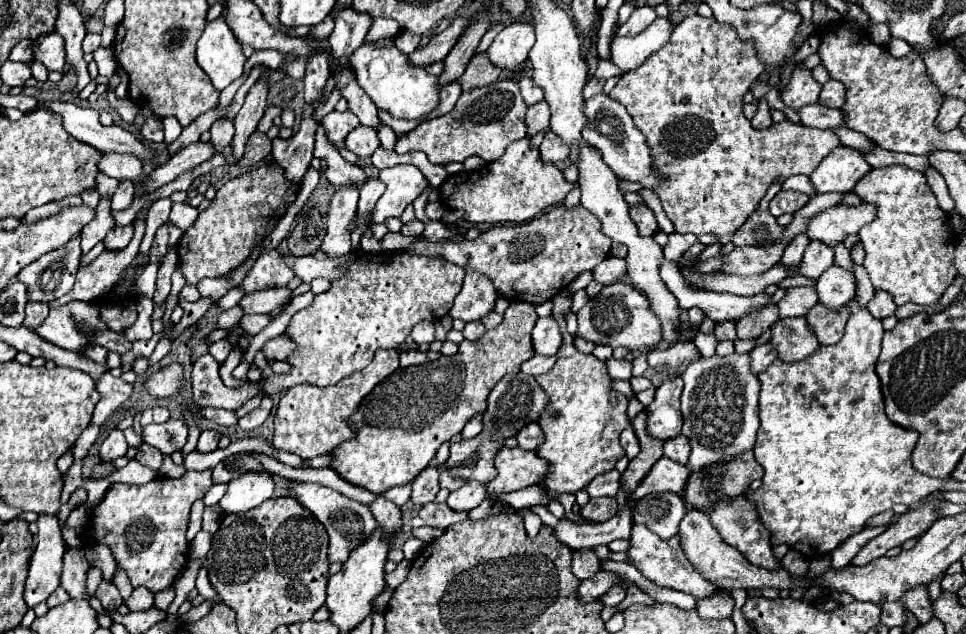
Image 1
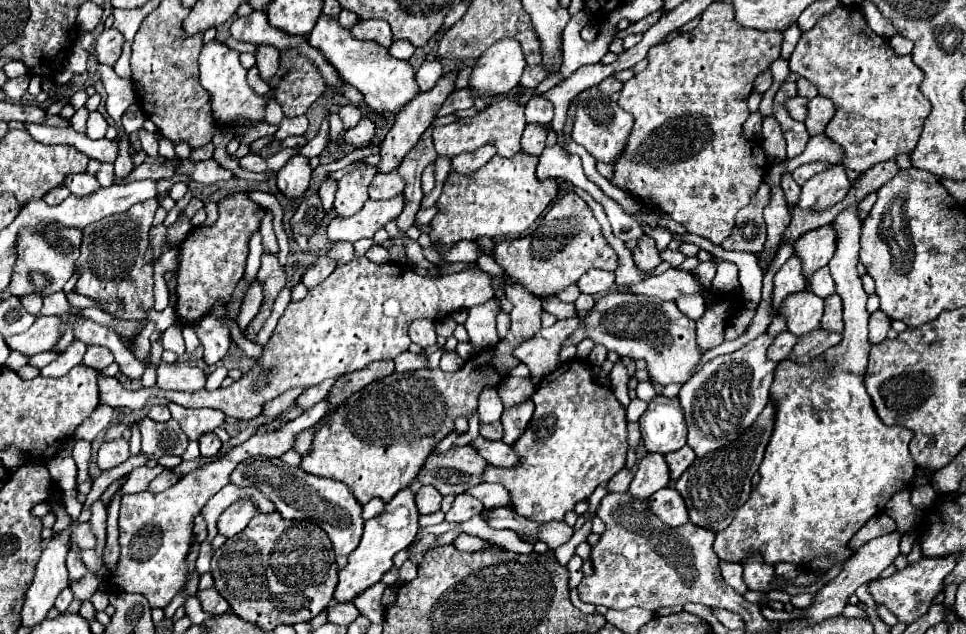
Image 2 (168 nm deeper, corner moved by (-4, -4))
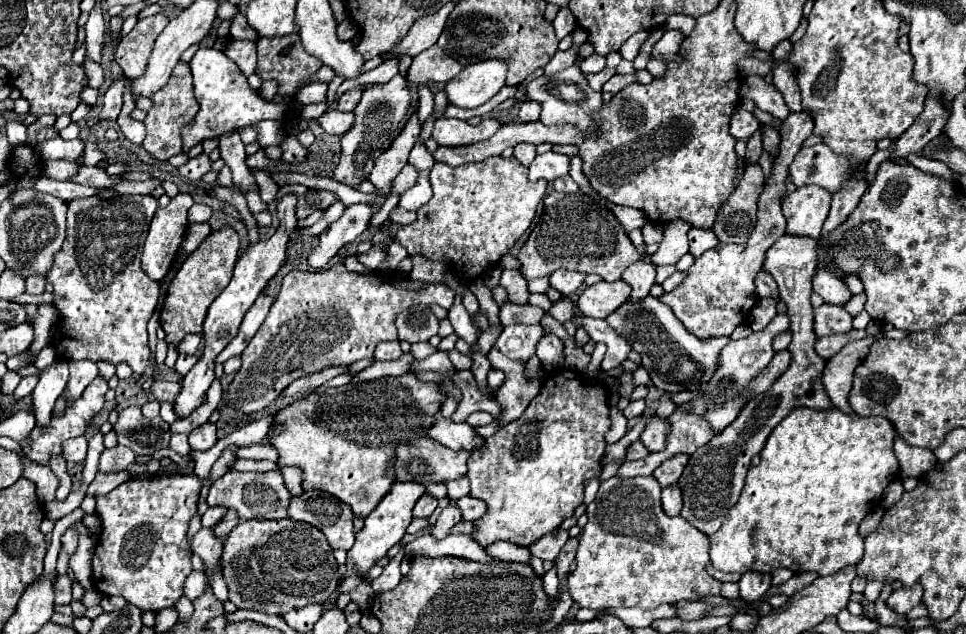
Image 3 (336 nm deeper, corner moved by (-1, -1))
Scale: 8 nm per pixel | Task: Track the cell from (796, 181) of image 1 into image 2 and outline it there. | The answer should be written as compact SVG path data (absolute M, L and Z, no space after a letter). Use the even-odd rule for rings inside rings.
M816 161L816 163L806 163L806 165L800 165L800 167L792 173L792 177L794 177L794 181L796 181L798 185L804 185L812 175L824 171L824 167L828 167L828 165L830 165L830 163L820 163L820 161Z

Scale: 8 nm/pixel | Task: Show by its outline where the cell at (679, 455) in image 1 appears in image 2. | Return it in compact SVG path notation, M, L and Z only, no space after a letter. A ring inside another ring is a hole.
M684 445L682 449L666 453L664 457L666 457L666 463L670 467L670 477L672 477L672 483L674 483L692 465L692 461L696 459L696 453L688 445Z

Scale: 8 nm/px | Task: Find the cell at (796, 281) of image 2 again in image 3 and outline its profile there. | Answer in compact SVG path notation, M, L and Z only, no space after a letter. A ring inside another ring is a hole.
M767 298L759 300L755 304L755 308L751 310L751 324L749 324L751 330L761 332L773 320L775 314L777 314L777 300L767 300Z

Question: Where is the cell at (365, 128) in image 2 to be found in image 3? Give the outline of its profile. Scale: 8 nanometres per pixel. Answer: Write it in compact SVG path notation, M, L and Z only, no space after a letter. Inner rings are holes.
M329 108L323 116L317 118L317 122L319 122L319 126L327 134L341 136L345 130L351 128L351 124L353 124L353 112L339 112L335 108Z

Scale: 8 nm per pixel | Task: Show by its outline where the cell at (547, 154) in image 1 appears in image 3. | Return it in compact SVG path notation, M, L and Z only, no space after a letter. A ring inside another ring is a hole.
M545 152L535 156L535 160L529 166L529 180L539 180L545 178L547 182L553 182L561 176L569 174L569 158L563 154L555 154L555 152Z

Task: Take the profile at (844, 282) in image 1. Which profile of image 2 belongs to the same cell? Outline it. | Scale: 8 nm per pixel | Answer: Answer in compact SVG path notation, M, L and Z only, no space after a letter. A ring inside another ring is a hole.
M828 295L824 299L826 303L826 309L824 309L824 317L820 321L820 327L822 329L828 329L828 331L842 331L844 329L844 323L842 323L842 305L840 305L840 295Z

